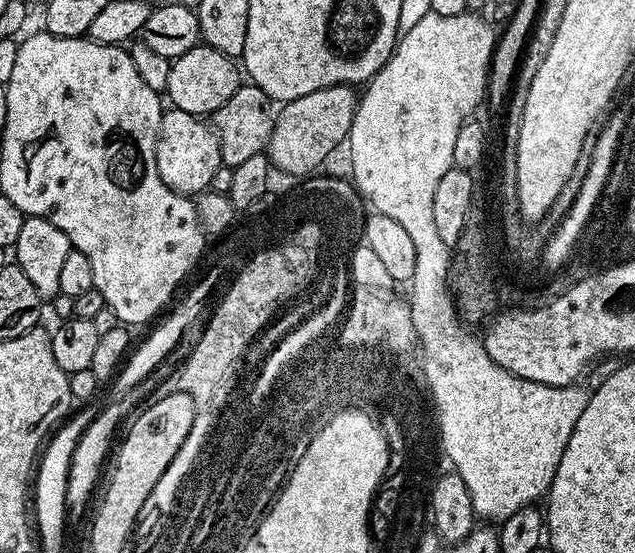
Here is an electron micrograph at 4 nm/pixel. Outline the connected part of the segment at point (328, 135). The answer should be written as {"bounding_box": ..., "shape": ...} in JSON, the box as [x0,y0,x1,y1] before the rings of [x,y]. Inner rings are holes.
{"bounding_box":[268,86,359,175],"shape":[[[329,86],[285,103],[277,111],[270,137],[268,157],[271,167],[286,174],[313,175],[317,171],[314,169],[333,155],[336,144],[349,139],[359,97],[359,91],[353,86]]]}

